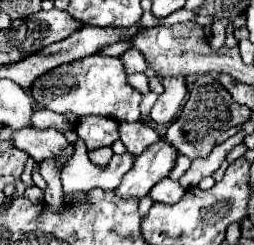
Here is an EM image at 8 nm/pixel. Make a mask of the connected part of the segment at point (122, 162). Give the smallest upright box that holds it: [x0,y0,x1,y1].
[62,139,134,192]

